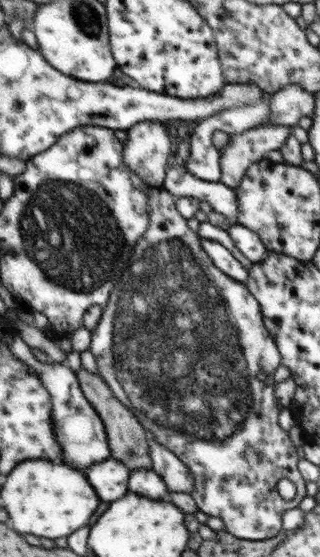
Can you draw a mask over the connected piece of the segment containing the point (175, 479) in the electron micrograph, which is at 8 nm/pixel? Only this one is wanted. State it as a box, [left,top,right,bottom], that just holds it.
[148,434,194,494]

